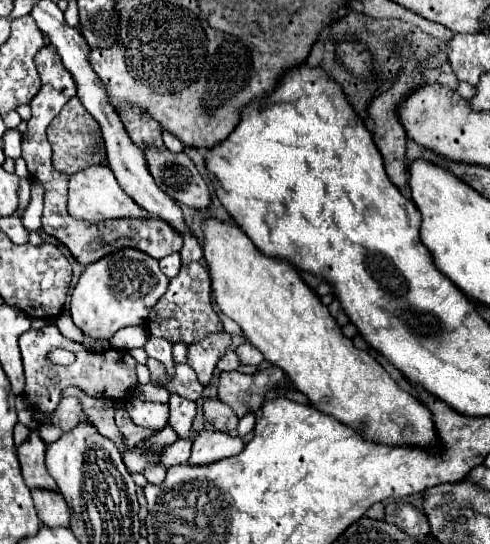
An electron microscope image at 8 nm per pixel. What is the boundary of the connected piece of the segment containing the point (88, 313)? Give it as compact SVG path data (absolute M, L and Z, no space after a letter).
M121 250L93 262L81 274L71 294L71 318L87 336L95 340L111 340L125 326L145 324L149 310L165 294L169 278L159 270L159 262L139 250Z

